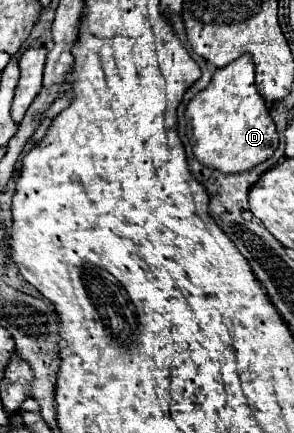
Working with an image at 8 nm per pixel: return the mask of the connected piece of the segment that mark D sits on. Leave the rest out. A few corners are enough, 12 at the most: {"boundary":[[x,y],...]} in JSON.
{"boundary":[[248,53],[188,103],[196,159],[270,159],[278,133]]}

